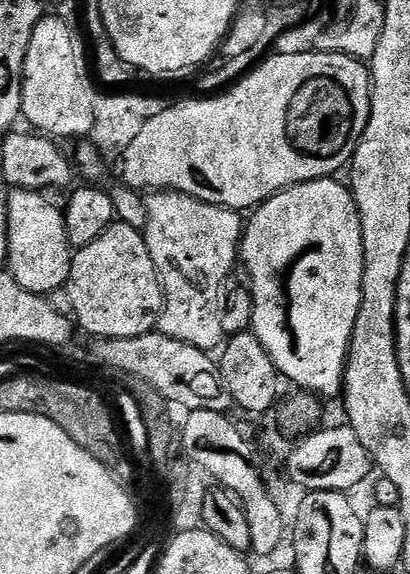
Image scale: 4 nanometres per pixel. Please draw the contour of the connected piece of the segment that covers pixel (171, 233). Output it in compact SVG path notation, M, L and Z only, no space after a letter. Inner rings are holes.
M155 190L146 197L146 201L147 224L141 231L147 243L149 258L153 258L153 266L163 287L163 312L159 316L158 331L164 332L169 338L177 338L177 342L189 342L189 346L204 350L218 349L225 340L221 326L224 305L219 304L219 295L223 292L223 283L226 282L231 267L239 260L244 217L232 208L201 202L184 192Z

